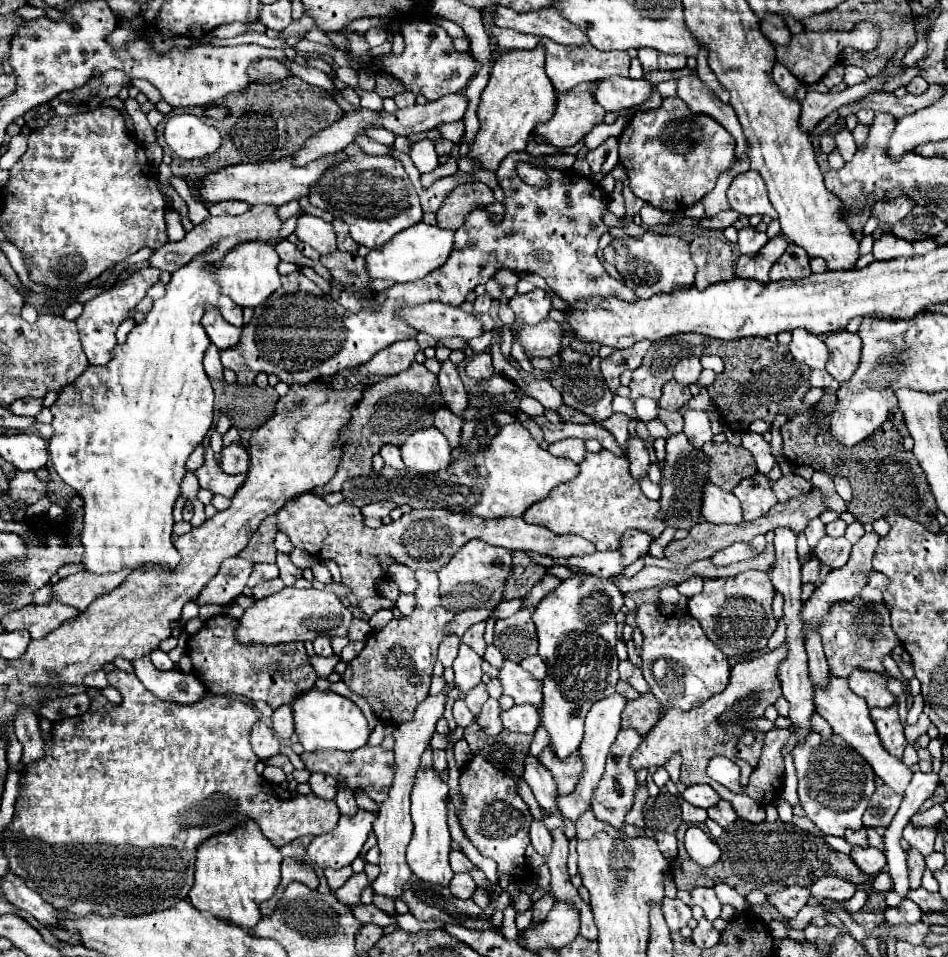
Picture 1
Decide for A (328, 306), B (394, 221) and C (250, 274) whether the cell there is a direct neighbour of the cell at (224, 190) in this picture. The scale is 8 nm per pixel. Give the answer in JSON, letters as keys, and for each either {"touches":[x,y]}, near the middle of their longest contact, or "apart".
{"A":"apart","B":{"touches":[330,169]},"C":"apart"}

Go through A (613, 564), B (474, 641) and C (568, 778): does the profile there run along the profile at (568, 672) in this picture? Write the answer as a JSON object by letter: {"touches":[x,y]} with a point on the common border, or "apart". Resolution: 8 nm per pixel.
{"A":{"touches":[598,577]},"B":"apart","C":{"touches":[559,757]}}

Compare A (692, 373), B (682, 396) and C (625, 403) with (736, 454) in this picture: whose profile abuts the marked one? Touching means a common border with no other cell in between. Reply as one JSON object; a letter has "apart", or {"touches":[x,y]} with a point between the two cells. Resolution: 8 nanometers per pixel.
{"A":"apart","B":"apart","C":"apart"}

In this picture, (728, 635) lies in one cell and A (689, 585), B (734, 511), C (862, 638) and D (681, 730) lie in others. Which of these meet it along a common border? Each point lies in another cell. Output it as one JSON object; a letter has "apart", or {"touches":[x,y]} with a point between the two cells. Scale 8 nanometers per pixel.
{"A":{"touches":[699,591]},"B":"apart","C":"apart","D":{"touches":[757,654]}}

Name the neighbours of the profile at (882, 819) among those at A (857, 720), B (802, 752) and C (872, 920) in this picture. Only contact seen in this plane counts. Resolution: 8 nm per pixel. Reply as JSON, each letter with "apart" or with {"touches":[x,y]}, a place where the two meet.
{"A":{"touches":[893,789]},"B":{"touches":[866,807]},"C":"apart"}

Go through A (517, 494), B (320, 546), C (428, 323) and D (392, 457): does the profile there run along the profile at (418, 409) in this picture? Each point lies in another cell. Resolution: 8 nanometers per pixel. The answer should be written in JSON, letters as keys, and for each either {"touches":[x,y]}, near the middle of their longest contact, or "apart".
{"A":{"touches":[355,478]},"B":{"touches":[317,494]},"C":"apart","D":{"touches":[388,443]}}

